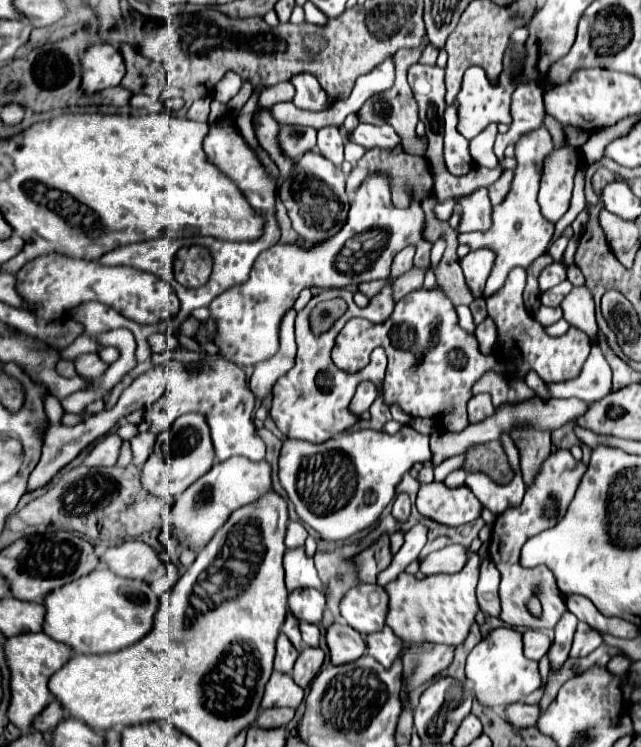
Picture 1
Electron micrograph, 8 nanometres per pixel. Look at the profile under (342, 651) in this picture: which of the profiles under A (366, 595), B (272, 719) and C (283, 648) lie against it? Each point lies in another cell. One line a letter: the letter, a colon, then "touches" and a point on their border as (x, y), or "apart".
A: touches (353, 628)
B: apart
C: apart

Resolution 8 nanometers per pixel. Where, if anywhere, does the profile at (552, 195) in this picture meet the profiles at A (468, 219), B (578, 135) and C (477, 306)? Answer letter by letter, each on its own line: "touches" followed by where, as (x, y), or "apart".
A: apart
B: touches (573, 146)
C: apart

